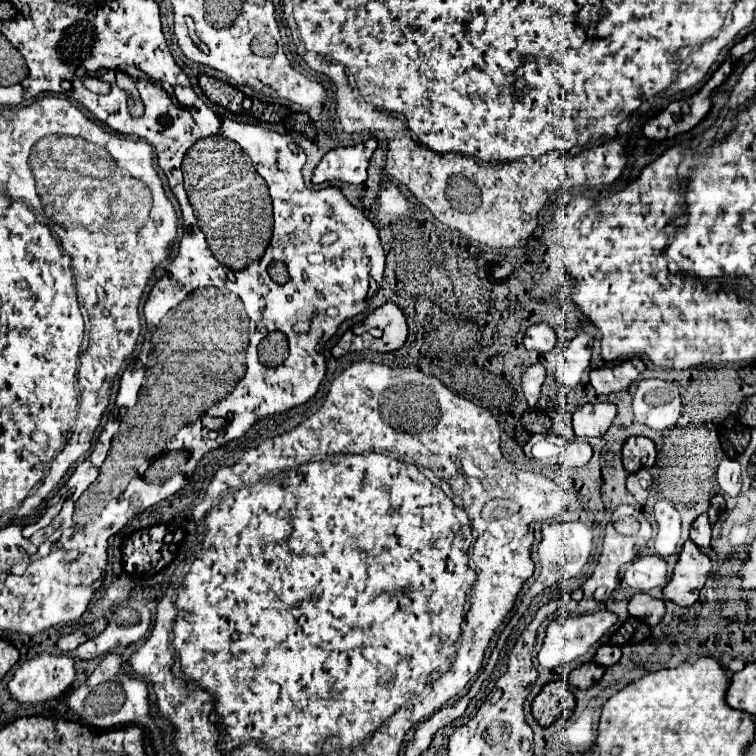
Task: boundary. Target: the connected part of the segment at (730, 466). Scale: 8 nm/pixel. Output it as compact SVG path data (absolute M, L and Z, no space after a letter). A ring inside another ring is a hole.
M728 458L722 460L718 464L716 480L728 496L738 496L740 494L740 464L736 460L728 460Z

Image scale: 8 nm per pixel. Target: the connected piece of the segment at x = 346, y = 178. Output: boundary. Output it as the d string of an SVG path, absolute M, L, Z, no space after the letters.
M376 140L330 150L314 170L312 182L322 184L330 180L342 180L348 184L362 184L366 180L366 168L372 152L376 150Z

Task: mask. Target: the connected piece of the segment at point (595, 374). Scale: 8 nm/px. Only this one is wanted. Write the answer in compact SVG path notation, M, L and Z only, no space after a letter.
M640 358L626 360L624 364L614 366L614 368L598 368L598 370L590 372L590 384L602 396L620 392L620 390L626 390L638 378L642 368L644 368L644 364Z

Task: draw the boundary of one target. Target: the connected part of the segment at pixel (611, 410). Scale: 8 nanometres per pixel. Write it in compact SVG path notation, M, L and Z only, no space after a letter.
M598 402L584 404L574 412L574 432L576 436L602 436L616 416L616 404Z

